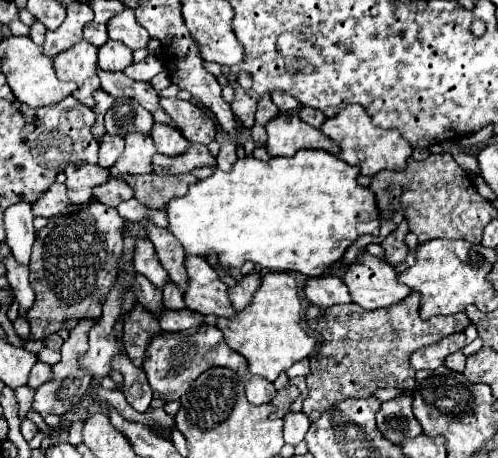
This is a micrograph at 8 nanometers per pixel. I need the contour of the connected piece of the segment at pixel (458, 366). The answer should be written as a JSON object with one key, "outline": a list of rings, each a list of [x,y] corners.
{"outline":[[[455,351],[453,355],[449,355],[445,359],[445,365],[449,369],[453,369],[453,371],[463,371],[463,367],[465,367],[465,355],[463,355],[463,351]]]}

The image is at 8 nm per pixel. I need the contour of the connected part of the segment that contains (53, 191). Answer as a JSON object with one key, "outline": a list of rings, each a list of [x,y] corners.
{"outline":[[[53,183],[41,197],[41,201],[33,203],[33,213],[39,217],[55,217],[63,215],[71,207],[67,197],[67,187],[63,183]]]}

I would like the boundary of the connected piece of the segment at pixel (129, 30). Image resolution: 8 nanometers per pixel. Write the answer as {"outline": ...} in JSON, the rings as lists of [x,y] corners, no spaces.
{"outline":[[[125,7],[119,15],[109,19],[107,31],[109,31],[109,39],[123,41],[133,51],[145,47],[149,41],[149,33],[145,33],[145,29],[137,23],[135,13],[129,7]]]}

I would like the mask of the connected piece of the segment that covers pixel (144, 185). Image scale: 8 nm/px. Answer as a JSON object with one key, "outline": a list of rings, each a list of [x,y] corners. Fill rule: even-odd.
{"outline":[[[145,173],[145,175],[125,175],[127,181],[135,189],[135,199],[145,205],[153,205],[155,209],[165,209],[171,197],[181,197],[187,193],[189,183],[197,181],[191,173],[187,175],[159,175],[159,173]]]}

